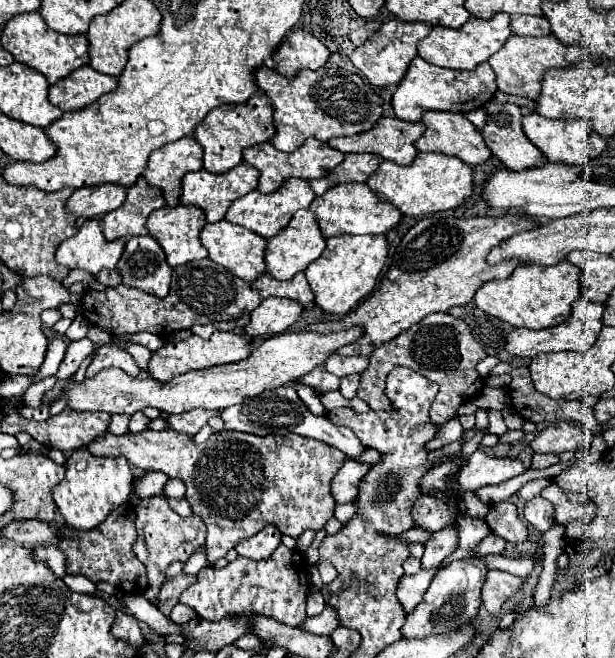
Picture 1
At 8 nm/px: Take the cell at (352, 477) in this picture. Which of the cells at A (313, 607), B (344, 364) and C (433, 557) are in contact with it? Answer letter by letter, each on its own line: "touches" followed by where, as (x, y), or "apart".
A: apart
B: apart
C: apart

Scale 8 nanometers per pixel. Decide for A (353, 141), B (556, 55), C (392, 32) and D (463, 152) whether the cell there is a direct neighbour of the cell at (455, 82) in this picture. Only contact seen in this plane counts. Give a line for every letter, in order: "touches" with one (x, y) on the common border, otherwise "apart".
A: touches (406, 120)
B: touches (494, 73)
C: touches (406, 71)
D: touches (441, 109)

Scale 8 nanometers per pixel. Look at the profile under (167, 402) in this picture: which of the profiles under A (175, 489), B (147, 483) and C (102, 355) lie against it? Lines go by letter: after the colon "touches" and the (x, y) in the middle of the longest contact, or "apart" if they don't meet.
A: apart
B: apart
C: touches (116, 367)

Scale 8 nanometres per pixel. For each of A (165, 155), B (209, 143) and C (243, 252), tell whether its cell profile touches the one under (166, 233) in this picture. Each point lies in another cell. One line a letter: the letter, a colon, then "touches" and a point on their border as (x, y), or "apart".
A: touches (172, 206)
B: apart
C: touches (202, 243)

